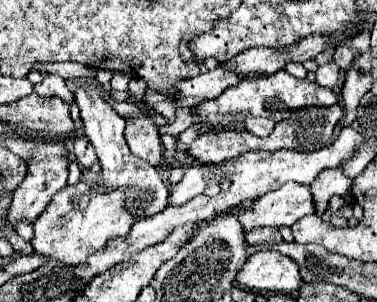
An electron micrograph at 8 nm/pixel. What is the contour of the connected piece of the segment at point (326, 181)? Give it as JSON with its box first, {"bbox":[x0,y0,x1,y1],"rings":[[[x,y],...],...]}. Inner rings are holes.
{"bbox":[314,168,352,216],"rings":[[[328,168],[318,174],[314,180],[314,202],[318,202],[318,216],[324,214],[328,208],[328,200],[334,196],[334,192],[350,192],[352,190],[352,180],[344,174],[344,170],[338,168]]]}

